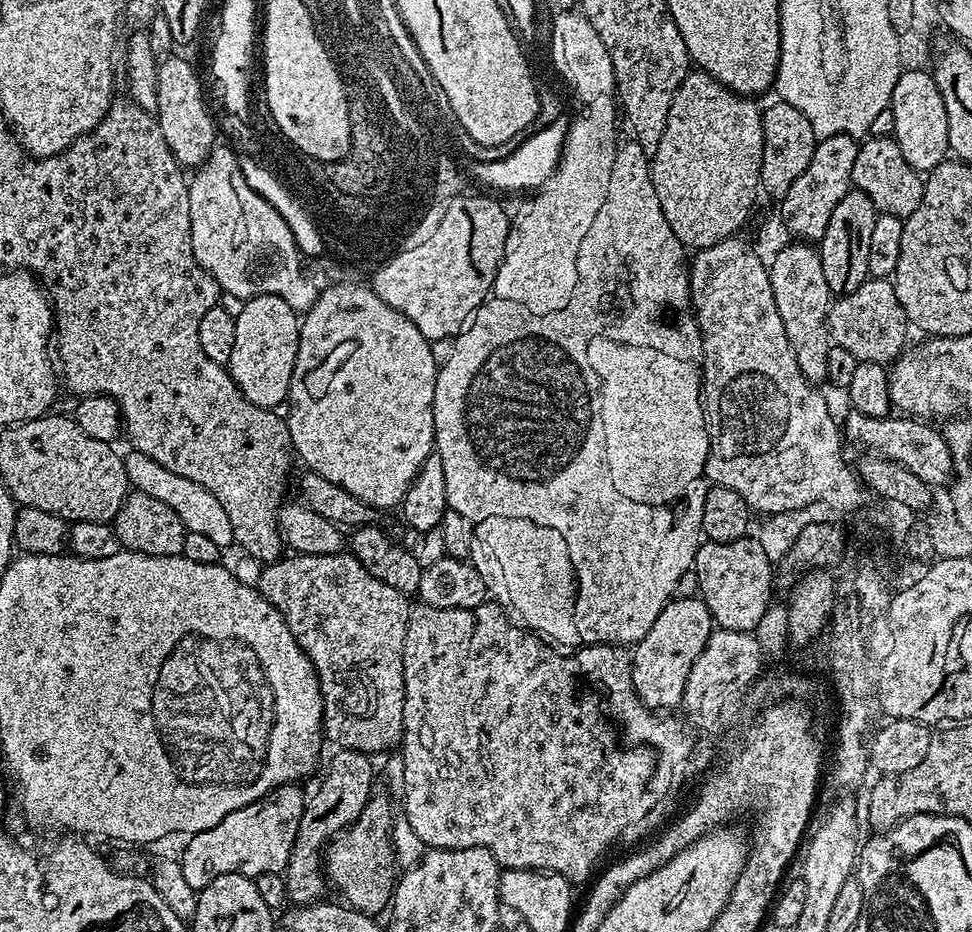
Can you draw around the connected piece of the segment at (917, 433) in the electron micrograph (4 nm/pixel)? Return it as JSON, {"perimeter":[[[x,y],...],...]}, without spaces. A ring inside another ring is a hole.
{"perimeter":[[[855,410],[849,413],[849,416],[842,420],[842,432],[847,439],[849,436],[850,439],[865,444],[869,448],[867,450],[869,453],[906,466],[910,474],[918,474],[918,478],[922,478],[922,482],[930,486],[937,486],[936,484],[944,486],[951,481],[952,455],[946,446],[943,433],[938,428],[931,428],[923,419],[905,418],[900,414],[870,418]]]}

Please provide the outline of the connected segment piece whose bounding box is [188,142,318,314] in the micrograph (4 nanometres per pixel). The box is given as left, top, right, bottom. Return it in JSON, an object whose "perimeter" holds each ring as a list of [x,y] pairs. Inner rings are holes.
{"perimeter":[[[220,142],[213,147],[213,150],[204,159],[204,163],[199,165],[191,173],[188,193],[190,194],[190,238],[192,239],[192,249],[194,250],[194,258],[200,263],[200,267],[215,278],[216,284],[220,287],[221,293],[229,292],[243,298],[251,298],[253,296],[280,296],[288,305],[295,310],[297,314],[309,312],[314,306],[318,295],[318,287],[310,277],[304,276],[304,268],[300,265],[302,255],[298,245],[295,244],[294,234],[290,232],[290,226],[286,226],[286,222],[282,218],[282,214],[278,214],[278,210],[274,210],[274,206],[270,206],[270,202],[266,202],[266,198],[256,189],[252,189],[253,181],[246,174],[242,174],[242,166],[233,147],[227,143]]]}

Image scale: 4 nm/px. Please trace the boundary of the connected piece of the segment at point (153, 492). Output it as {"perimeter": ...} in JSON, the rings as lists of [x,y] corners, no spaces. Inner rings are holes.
{"perimeter":[[[132,450],[129,453],[123,459],[126,478],[135,491],[149,495],[151,498],[158,498],[159,501],[170,506],[171,510],[177,512],[187,531],[203,534],[222,550],[233,547],[230,518],[226,515],[226,509],[218,502],[218,498],[210,494],[210,490],[206,490],[198,482],[190,482],[190,478],[182,478],[182,474],[174,474],[166,470],[166,466],[158,466],[158,462],[154,462],[152,458],[141,452]]]}

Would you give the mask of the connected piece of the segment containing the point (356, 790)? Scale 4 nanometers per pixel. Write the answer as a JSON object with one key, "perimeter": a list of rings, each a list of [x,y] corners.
{"perimeter":[[[353,748],[336,750],[324,772],[324,781],[317,786],[313,796],[311,793],[307,797],[298,838],[294,840],[294,850],[290,852],[286,869],[288,899],[293,905],[315,904],[325,899],[324,891],[330,888],[325,873],[325,851],[331,841],[355,823],[374,795],[372,760],[369,753],[355,752]]]}

